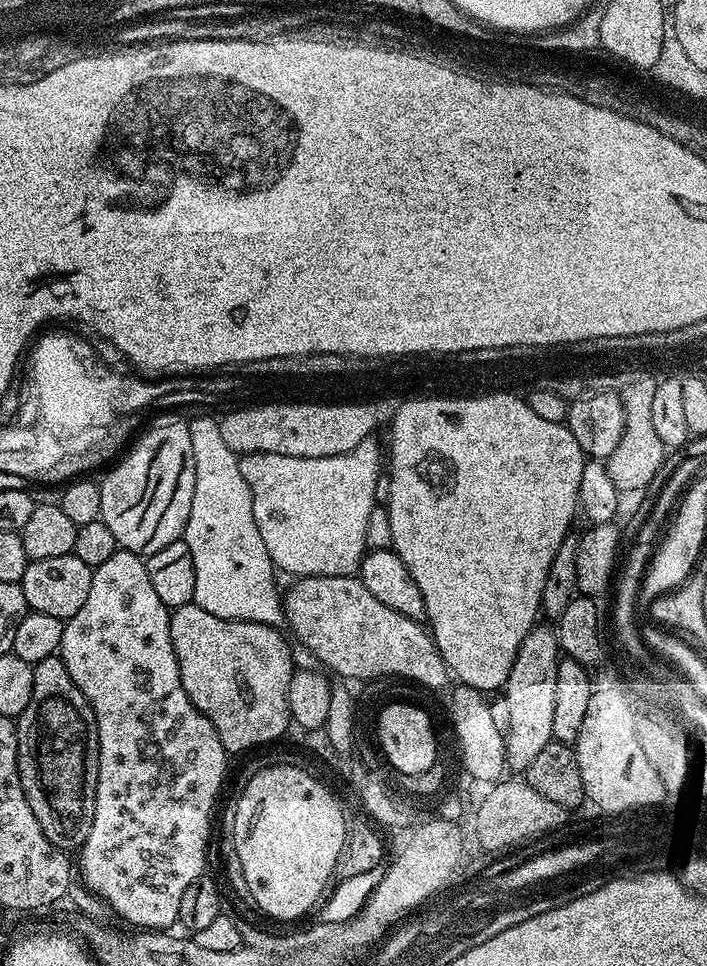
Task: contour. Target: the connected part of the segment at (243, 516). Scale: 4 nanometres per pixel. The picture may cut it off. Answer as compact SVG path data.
M215 415L191 417L187 426L190 446L194 446L194 502L190 502L190 518L184 527L182 539L186 546L190 546L190 558L194 558L192 603L206 610L206 614L214 614L214 618L258 622L280 628L285 623L284 601L281 593L276 593L277 573L266 550L266 542L262 542L262 534L258 534L258 522L254 522L252 491L246 478L242 478L240 456L226 446L219 419Z

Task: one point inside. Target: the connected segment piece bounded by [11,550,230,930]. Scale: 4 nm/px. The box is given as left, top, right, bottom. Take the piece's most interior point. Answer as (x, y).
(161, 764)

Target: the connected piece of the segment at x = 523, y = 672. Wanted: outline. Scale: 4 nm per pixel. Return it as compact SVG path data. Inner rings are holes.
M543 622L533 624L518 646L514 666L502 689L502 699L510 713L510 726L504 733L504 758L513 773L524 774L534 762L538 752L553 741L554 730L554 685L556 666L562 659L560 637L557 629Z

